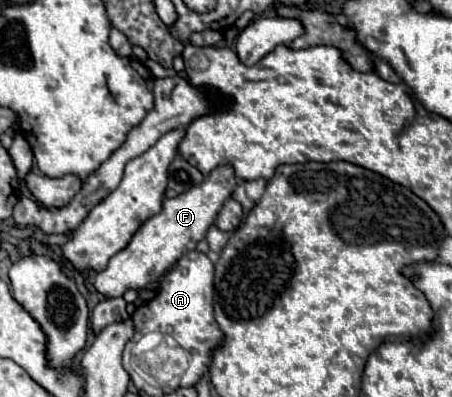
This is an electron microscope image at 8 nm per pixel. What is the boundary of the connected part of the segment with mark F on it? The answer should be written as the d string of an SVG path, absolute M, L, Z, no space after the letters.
M232 165L216 167L202 183L196 187L164 199L162 211L140 225L126 249L116 253L108 267L94 277L96 291L106 297L120 297L126 289L146 289L148 283L156 283L184 253L196 249L196 243L206 237L208 227L216 221L216 215L224 201L232 195L236 187L236 175Z

